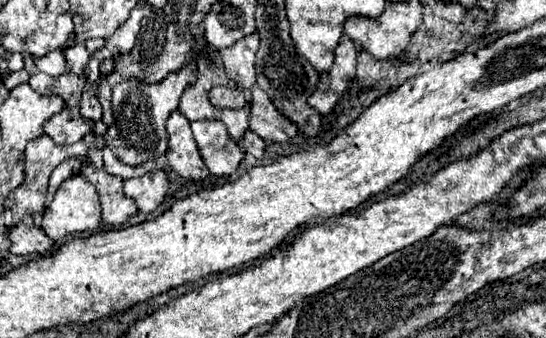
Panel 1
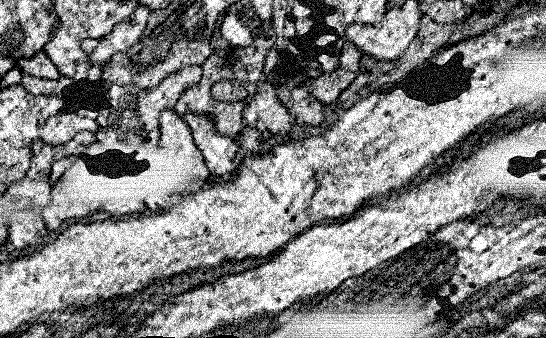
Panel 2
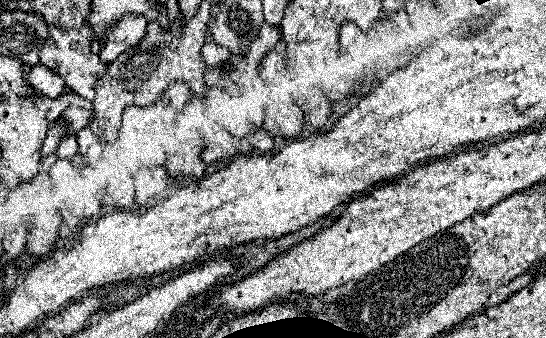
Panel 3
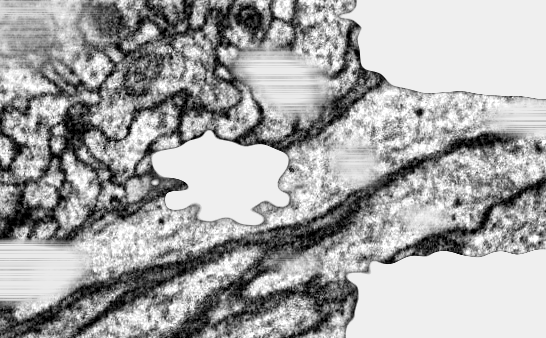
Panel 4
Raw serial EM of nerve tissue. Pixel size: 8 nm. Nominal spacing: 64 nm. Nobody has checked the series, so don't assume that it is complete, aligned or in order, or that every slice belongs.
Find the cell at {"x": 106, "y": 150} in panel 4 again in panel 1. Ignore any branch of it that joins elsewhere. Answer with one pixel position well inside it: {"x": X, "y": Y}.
{"x": 139, "y": 132}

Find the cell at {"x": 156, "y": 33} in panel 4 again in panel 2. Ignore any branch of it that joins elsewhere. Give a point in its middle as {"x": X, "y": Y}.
{"x": 128, "y": 33}

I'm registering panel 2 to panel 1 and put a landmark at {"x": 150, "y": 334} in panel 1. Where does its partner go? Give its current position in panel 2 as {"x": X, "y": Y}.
{"x": 155, "y": 325}

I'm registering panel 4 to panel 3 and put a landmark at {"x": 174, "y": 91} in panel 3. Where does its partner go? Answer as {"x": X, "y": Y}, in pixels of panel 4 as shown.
{"x": 182, "y": 87}

